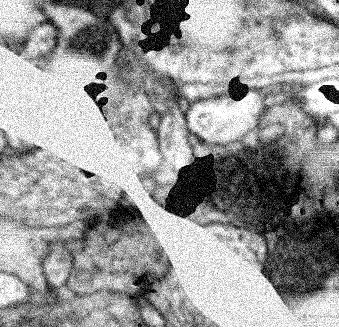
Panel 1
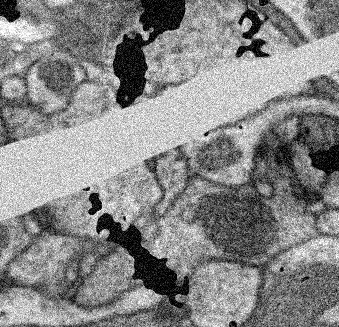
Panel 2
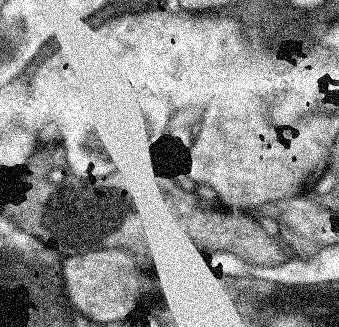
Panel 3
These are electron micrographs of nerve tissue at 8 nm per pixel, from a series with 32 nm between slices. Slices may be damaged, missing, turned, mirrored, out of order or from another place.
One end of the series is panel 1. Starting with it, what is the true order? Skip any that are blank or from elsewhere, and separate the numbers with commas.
1, 3, 2

